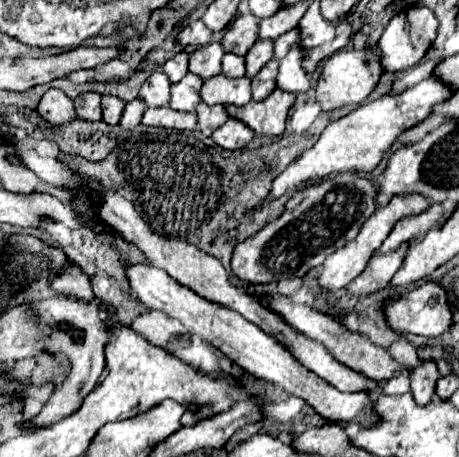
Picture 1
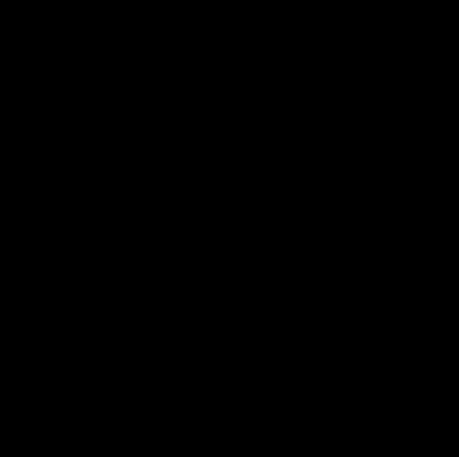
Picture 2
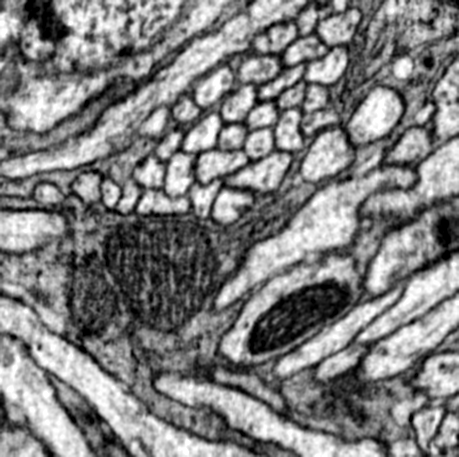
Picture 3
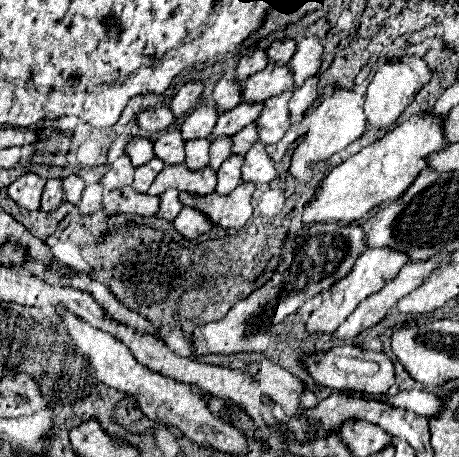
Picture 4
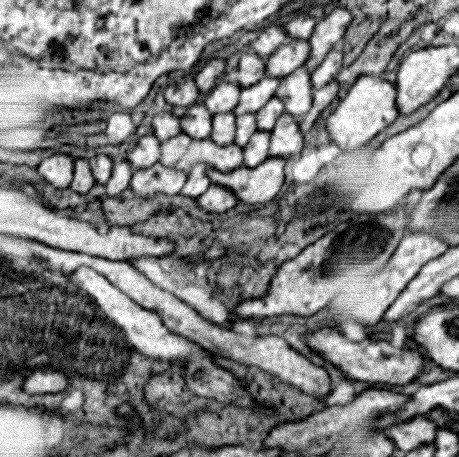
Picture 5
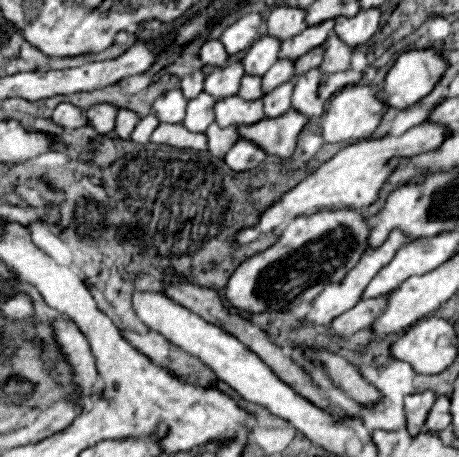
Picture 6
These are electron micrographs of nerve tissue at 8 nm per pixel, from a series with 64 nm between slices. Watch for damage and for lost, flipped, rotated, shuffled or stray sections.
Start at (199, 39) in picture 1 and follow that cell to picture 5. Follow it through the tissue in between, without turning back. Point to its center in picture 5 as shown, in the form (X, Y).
(182, 94)

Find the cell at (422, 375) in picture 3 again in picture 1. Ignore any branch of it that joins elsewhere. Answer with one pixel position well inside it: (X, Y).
(436, 316)

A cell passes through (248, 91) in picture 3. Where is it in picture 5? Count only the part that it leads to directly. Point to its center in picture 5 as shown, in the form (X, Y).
(224, 99)

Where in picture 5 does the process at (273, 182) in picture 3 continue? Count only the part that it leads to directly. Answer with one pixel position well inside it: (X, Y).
(257, 186)

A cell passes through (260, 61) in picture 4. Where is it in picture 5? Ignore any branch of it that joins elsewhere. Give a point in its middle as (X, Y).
(272, 38)

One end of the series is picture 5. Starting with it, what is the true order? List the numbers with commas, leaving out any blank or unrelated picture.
5, 4, 1, 6, 3

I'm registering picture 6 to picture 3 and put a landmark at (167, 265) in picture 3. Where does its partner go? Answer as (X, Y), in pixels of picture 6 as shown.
(177, 193)

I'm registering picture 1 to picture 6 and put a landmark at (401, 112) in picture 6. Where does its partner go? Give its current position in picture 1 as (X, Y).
(392, 76)

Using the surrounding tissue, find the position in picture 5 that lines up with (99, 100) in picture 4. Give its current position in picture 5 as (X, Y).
(128, 71)

